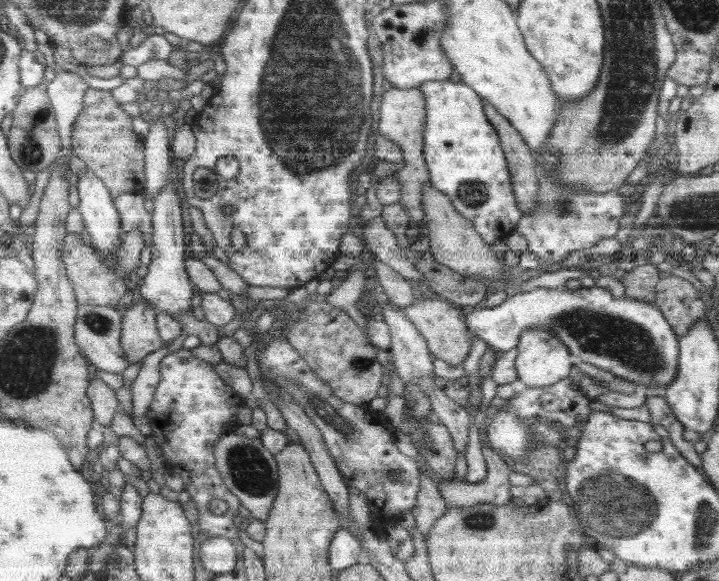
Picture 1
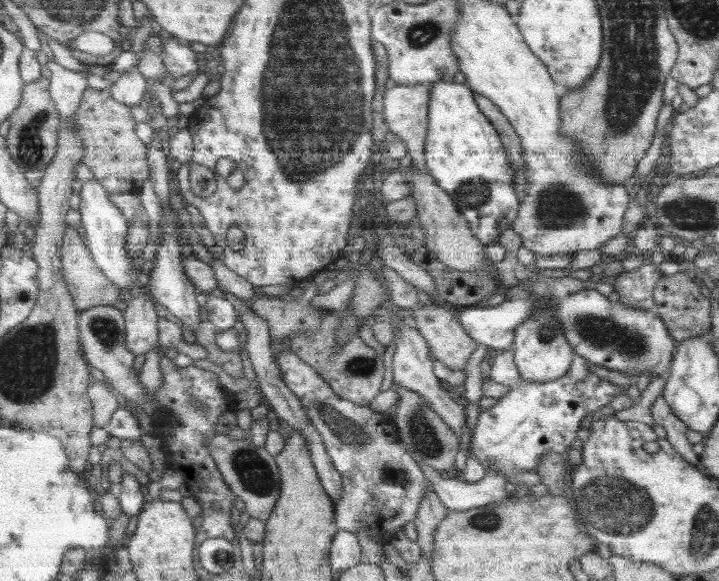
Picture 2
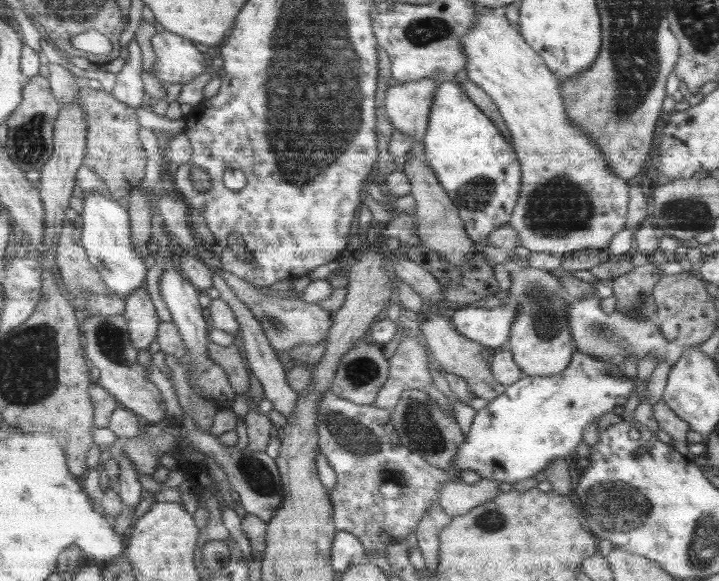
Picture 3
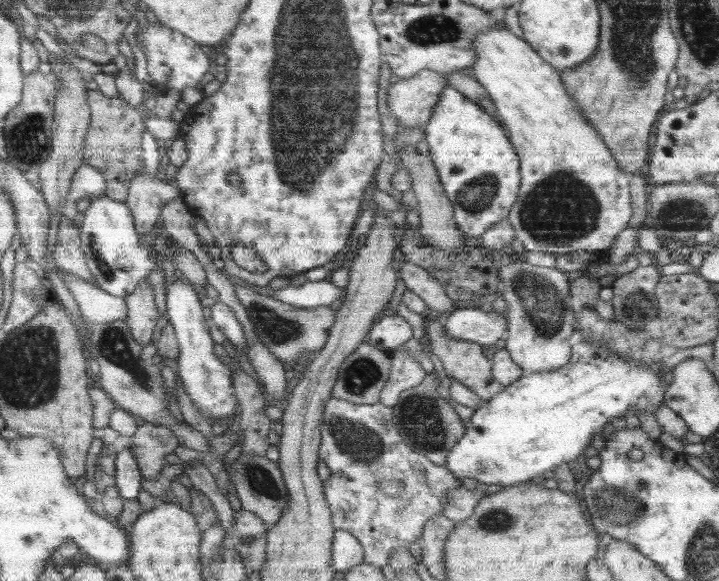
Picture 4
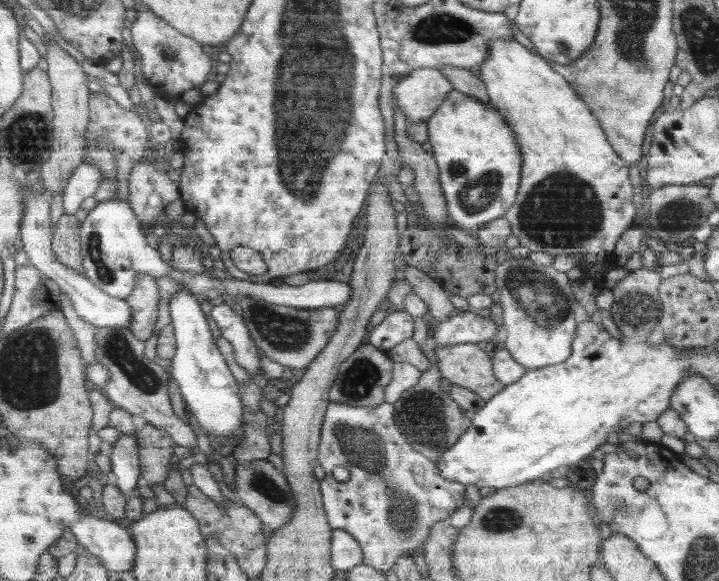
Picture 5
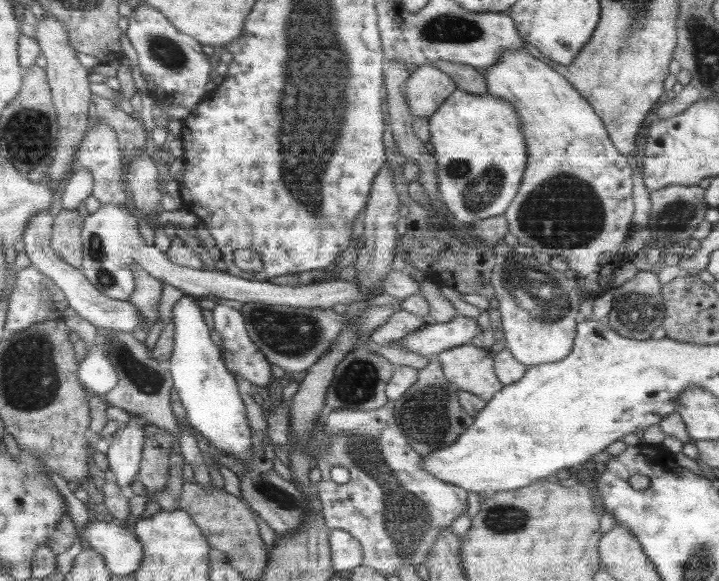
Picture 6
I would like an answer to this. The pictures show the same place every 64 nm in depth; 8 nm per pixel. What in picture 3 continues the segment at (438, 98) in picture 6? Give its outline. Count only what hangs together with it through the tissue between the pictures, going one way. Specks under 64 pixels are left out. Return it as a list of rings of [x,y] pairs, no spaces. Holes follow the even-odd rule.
[[[436,79],[398,82],[386,93],[385,110],[392,125],[411,138],[413,144],[422,142],[428,131],[429,116],[439,84]]]

